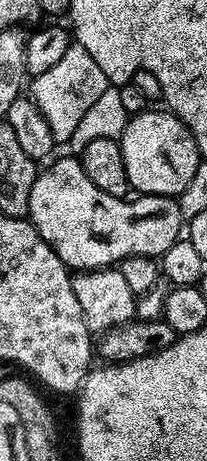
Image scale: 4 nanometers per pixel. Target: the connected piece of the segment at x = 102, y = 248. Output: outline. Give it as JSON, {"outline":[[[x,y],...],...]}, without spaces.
{"outline":[[[67,156],[68,158],[60,158],[53,166],[48,166],[37,173],[34,180],[34,188],[30,188],[30,208],[28,209],[28,218],[33,226],[42,236],[42,240],[46,240],[46,244],[50,244],[50,248],[54,248],[54,252],[62,261],[69,271],[79,272],[81,270],[103,270],[105,268],[115,267],[117,264],[124,261],[130,256],[146,256],[147,258],[159,259],[161,254],[166,252],[166,248],[170,248],[170,244],[181,241],[182,231],[186,226],[186,219],[180,212],[179,201],[175,197],[170,198],[157,198],[153,194],[141,194],[133,197],[131,200],[128,198],[115,198],[106,192],[102,192],[102,188],[98,188],[94,184],[94,180],[90,180],[90,176],[86,176],[86,172],[82,168],[79,157]]]}

